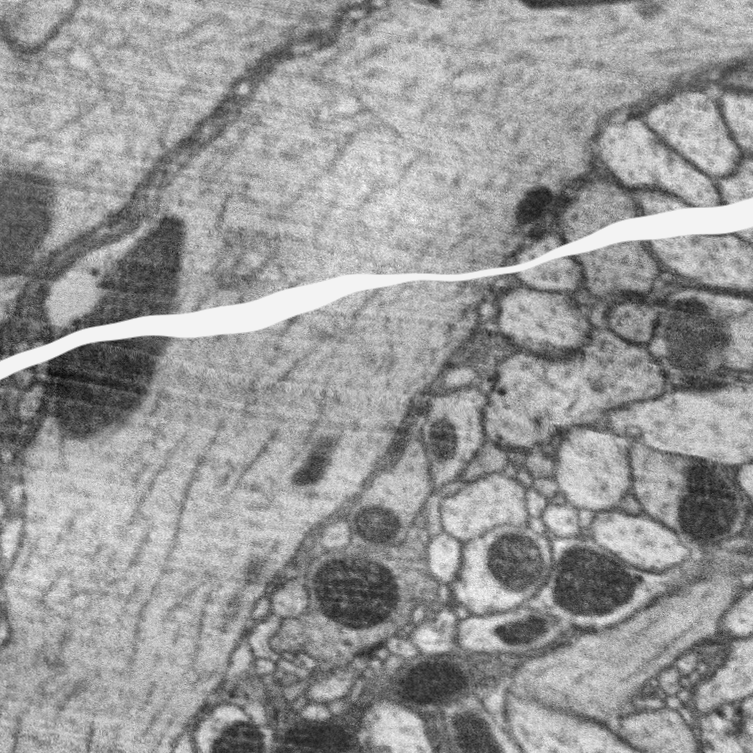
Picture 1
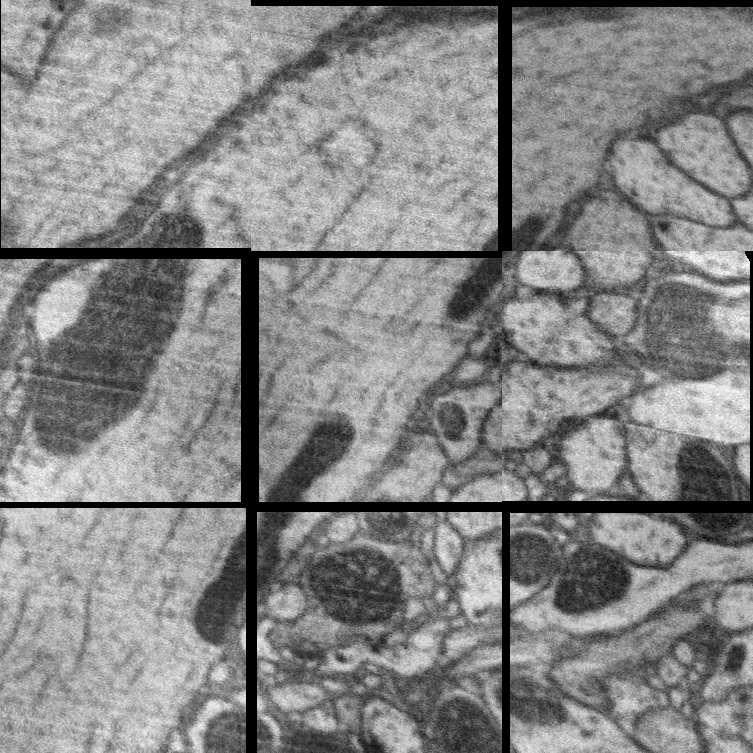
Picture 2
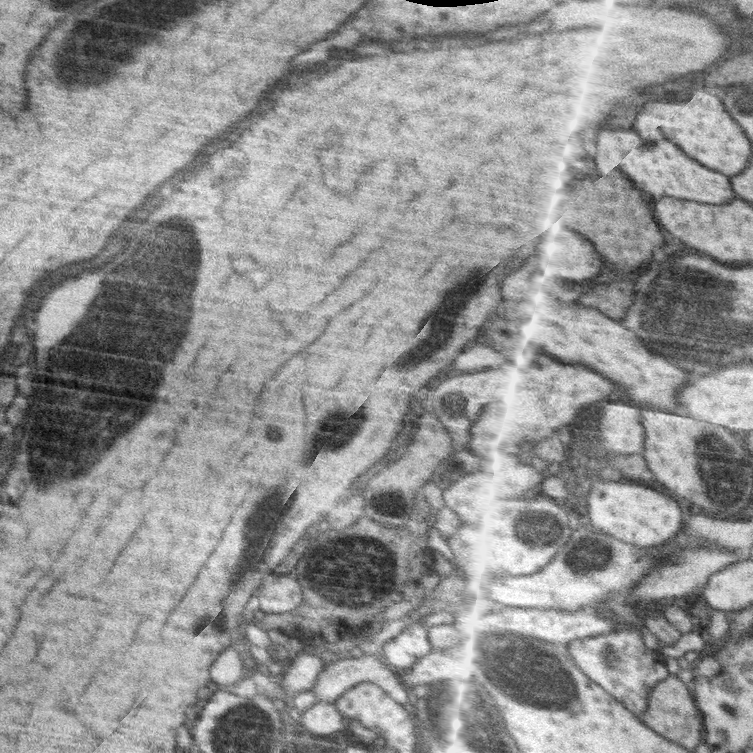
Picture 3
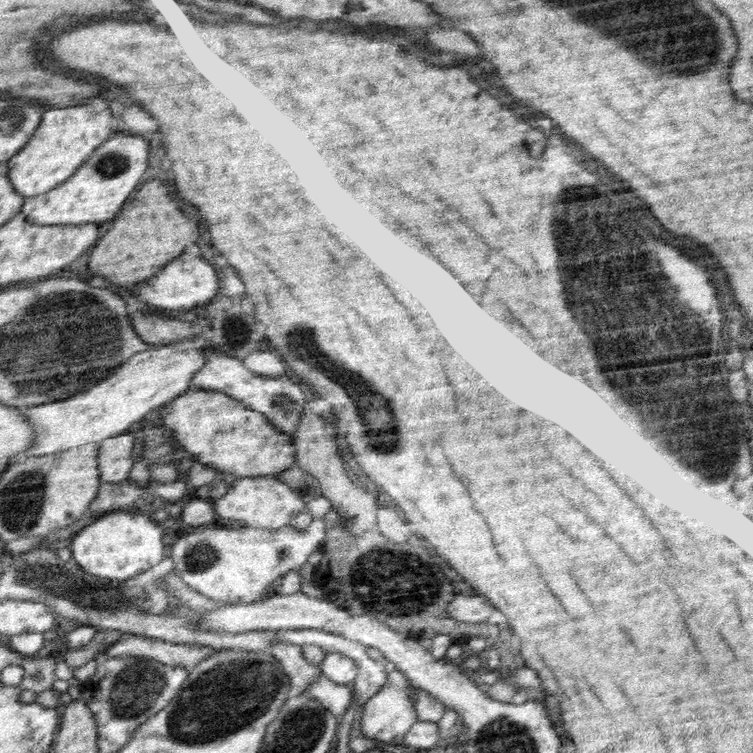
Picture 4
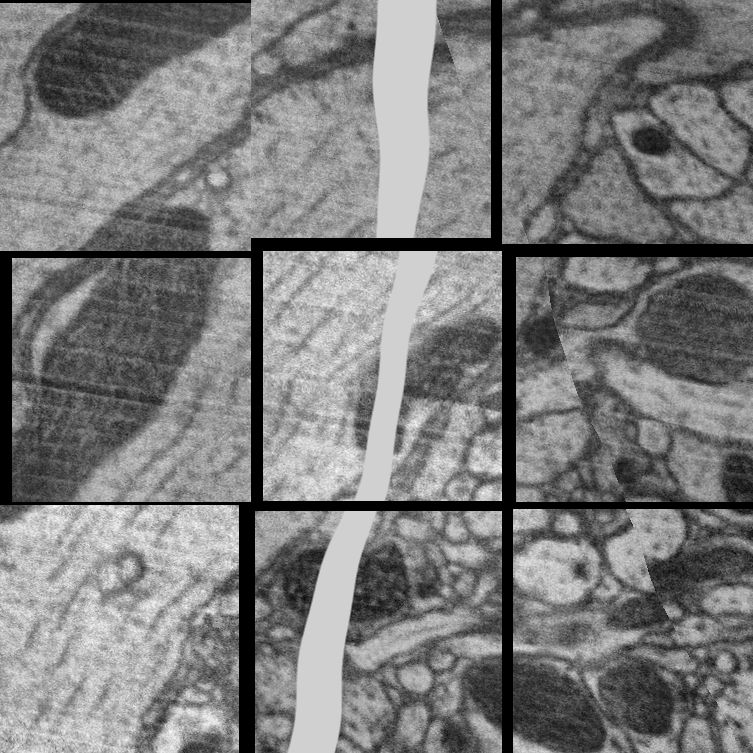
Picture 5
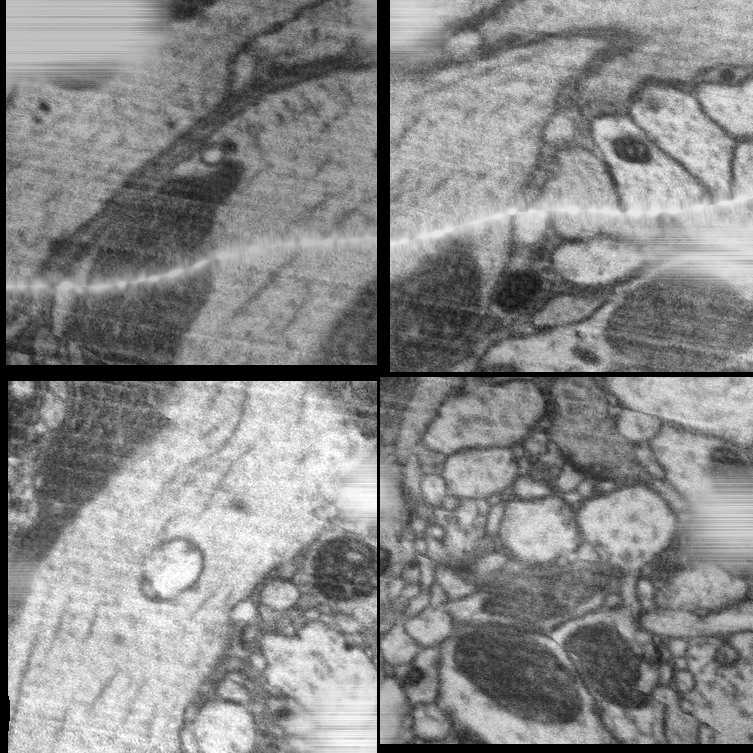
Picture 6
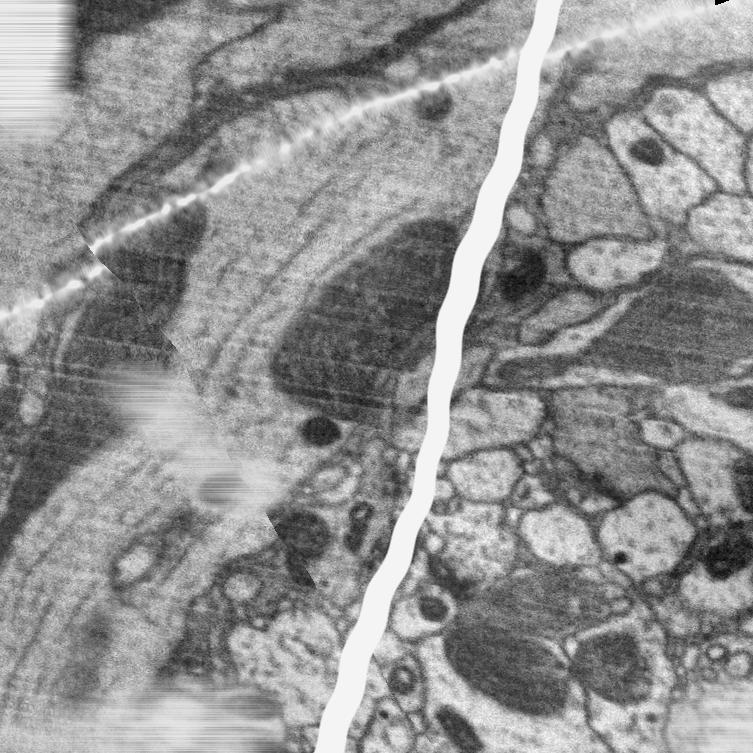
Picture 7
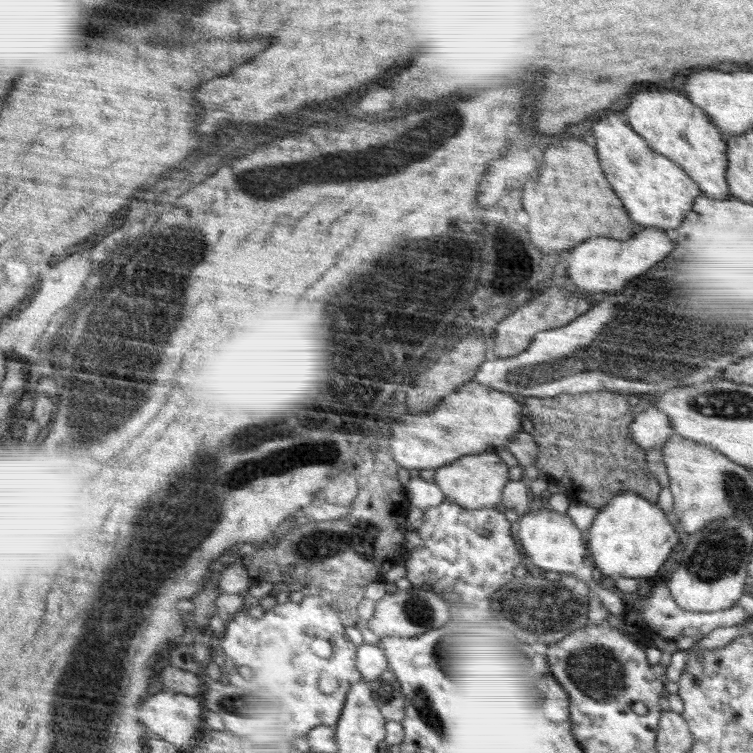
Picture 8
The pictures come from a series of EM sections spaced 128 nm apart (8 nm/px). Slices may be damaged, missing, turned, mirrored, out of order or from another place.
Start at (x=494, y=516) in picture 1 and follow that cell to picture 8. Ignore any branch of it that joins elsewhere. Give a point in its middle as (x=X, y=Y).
(x=477, y=482)

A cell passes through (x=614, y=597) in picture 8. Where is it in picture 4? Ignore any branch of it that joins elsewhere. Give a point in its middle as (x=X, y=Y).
(x=244, y=565)

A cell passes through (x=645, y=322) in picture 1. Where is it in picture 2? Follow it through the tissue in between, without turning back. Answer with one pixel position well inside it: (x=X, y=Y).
(x=618, y=313)

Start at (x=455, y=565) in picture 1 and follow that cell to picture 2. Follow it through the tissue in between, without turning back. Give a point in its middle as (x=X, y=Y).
(x=449, y=545)

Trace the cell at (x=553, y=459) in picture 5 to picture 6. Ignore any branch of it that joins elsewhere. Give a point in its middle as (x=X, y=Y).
(x=500, y=416)

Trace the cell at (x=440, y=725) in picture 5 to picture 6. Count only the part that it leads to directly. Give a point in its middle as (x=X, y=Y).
(x=429, y=723)

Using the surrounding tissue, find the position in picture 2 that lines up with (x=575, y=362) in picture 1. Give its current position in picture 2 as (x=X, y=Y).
(x=570, y=353)

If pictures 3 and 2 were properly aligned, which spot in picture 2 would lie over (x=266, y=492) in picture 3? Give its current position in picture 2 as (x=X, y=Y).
(x=282, y=483)

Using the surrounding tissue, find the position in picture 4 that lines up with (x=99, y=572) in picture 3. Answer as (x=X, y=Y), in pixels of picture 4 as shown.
(x=636, y=567)

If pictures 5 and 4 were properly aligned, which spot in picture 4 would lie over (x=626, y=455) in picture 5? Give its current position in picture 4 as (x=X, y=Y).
(x=135, y=474)

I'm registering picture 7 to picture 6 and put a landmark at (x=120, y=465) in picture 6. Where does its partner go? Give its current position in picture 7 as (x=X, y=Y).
(x=91, y=457)

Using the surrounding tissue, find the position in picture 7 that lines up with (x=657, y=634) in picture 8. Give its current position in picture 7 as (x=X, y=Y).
(x=672, y=628)

